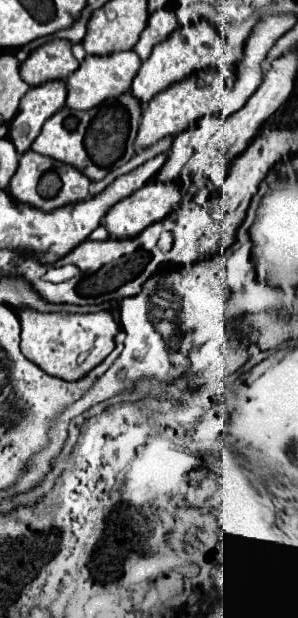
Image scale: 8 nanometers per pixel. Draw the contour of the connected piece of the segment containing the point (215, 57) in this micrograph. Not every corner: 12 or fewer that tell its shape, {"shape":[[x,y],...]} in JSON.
{"shape":[[217,24],[171,32],[141,64],[131,90],[141,102],[191,72],[231,74]]}

